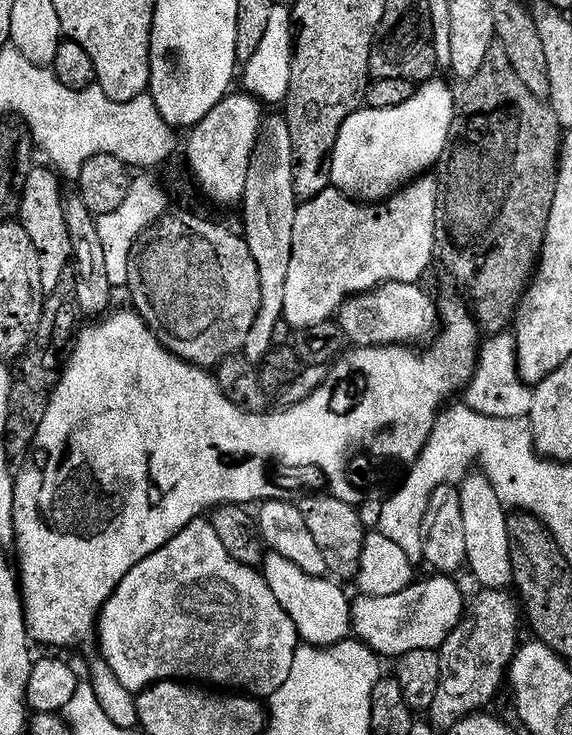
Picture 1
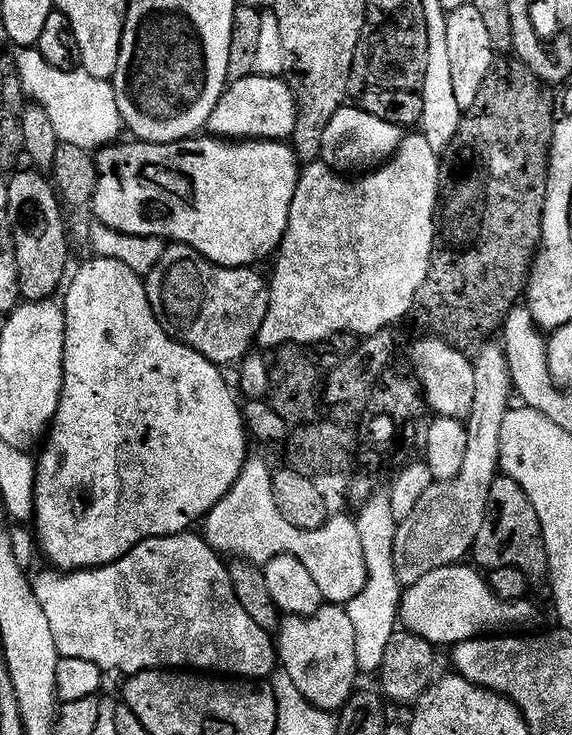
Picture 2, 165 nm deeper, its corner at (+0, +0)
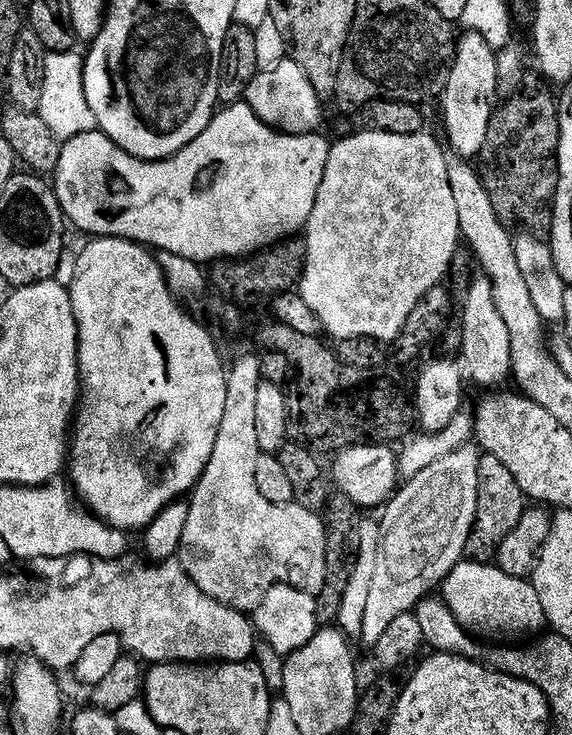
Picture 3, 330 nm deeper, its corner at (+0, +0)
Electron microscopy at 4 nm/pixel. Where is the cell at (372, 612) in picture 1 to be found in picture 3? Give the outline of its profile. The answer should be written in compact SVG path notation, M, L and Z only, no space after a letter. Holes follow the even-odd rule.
M465 559L456 564L444 579L442 599L461 628L484 642L512 646L517 642L531 641L548 628L546 610L542 610L538 590L531 579L514 578L492 562L477 564L475 560Z

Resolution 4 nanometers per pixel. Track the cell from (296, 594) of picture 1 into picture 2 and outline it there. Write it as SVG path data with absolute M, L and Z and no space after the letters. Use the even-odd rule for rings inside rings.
M325 606L312 616L284 616L278 633L278 664L290 674L290 682L301 694L324 712L343 709L357 691L358 673L354 658L354 625L344 606Z

